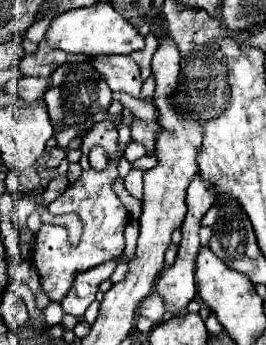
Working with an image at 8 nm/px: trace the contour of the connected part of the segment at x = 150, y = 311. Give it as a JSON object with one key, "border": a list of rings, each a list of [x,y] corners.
{"border":[[[150,293],[150,297],[146,297],[146,301],[142,301],[142,305],[138,307],[138,315],[148,317],[154,323],[160,323],[164,313],[166,313],[166,307],[160,293]]]}

